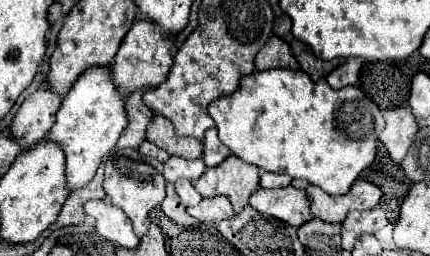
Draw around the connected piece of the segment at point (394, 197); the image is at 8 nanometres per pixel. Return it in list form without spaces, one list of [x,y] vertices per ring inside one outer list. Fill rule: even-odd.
[[[384,145],[378,147],[378,155],[376,155],[374,163],[370,167],[366,167],[360,173],[360,177],[366,181],[372,181],[374,185],[378,185],[382,189],[380,207],[386,211],[388,219],[398,217],[400,205],[402,205],[408,189],[412,187],[412,181],[404,175],[402,167],[390,159]]]

